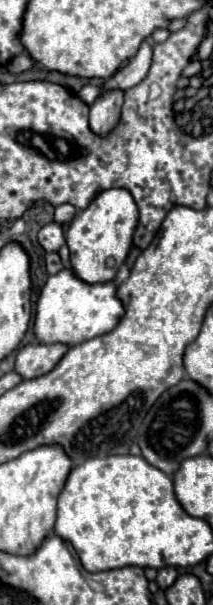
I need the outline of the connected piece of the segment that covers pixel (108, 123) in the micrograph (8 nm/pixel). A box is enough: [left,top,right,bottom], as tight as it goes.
[90,90,124,136]

